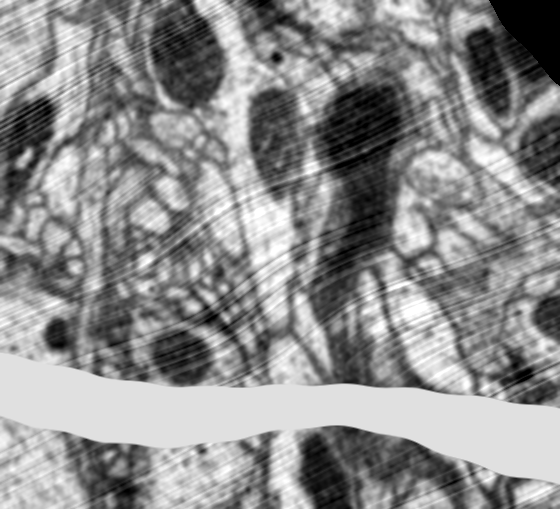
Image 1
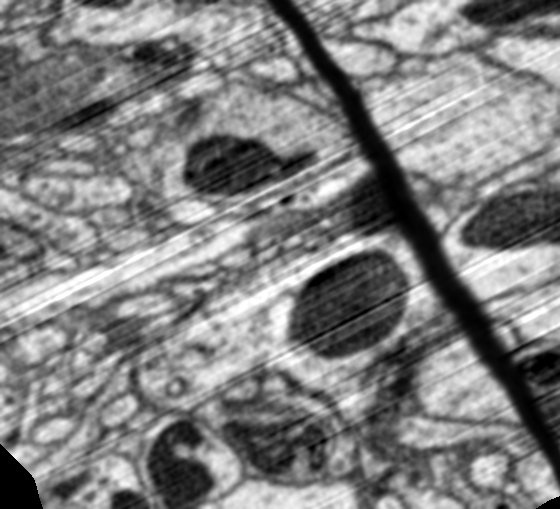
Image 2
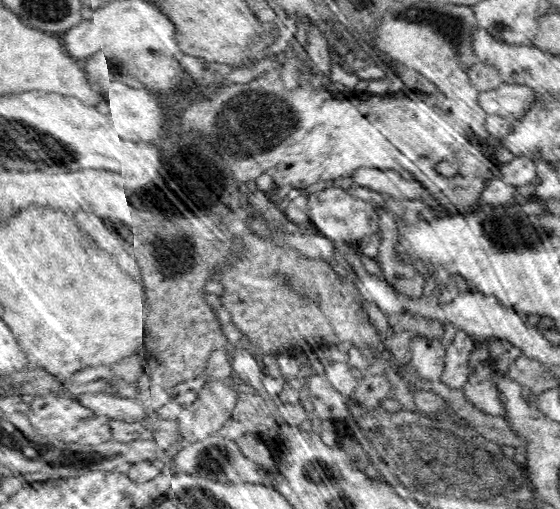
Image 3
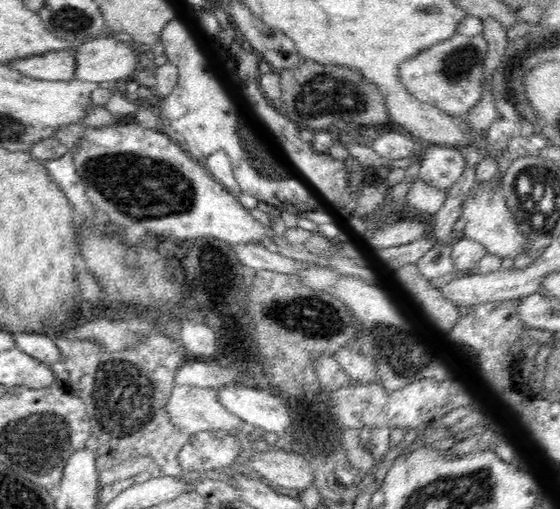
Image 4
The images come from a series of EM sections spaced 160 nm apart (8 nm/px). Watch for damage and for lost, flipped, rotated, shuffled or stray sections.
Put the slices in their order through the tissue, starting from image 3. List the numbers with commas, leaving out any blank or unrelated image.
3, 2, 4, 1

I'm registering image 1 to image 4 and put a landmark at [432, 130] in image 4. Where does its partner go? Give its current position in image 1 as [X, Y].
[35, 246]

